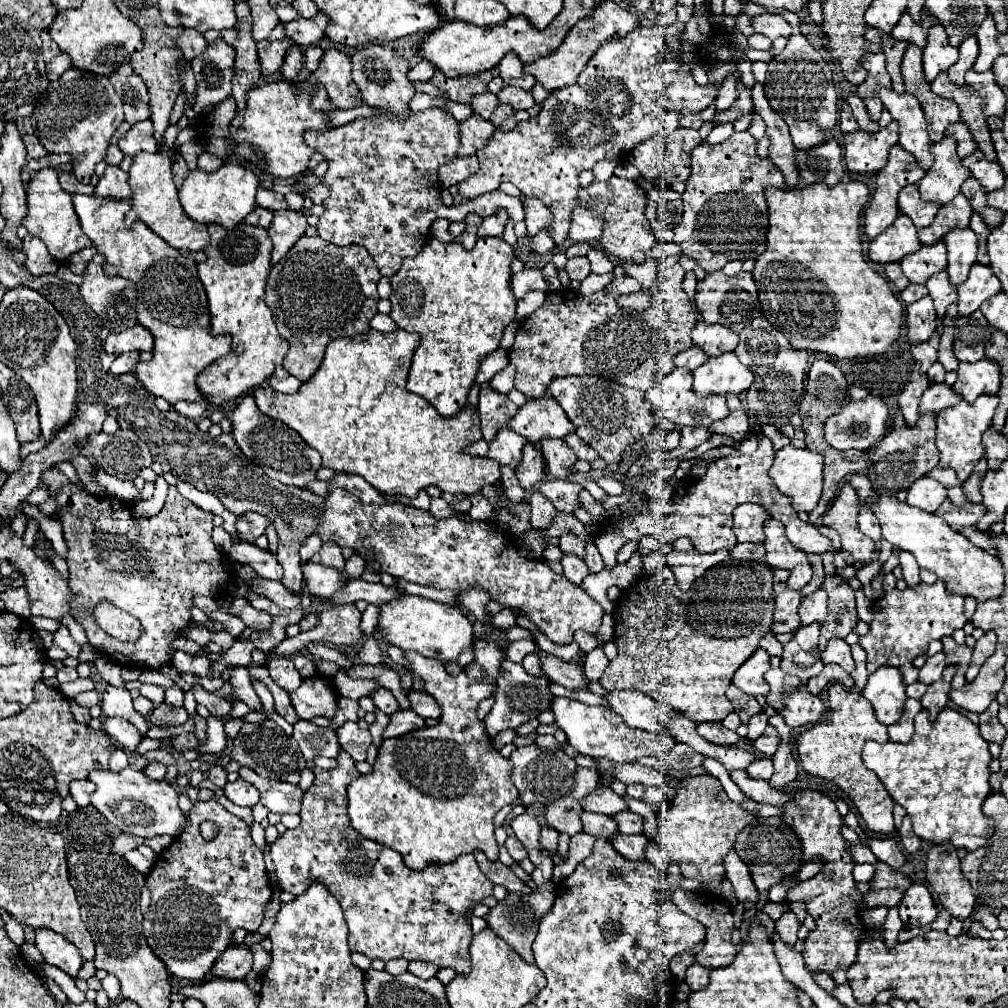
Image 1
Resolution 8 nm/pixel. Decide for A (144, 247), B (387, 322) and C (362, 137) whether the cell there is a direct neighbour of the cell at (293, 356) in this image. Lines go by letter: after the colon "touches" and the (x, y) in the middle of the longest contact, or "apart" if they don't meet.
A: apart
B: touches (370, 321)
C: touches (354, 244)

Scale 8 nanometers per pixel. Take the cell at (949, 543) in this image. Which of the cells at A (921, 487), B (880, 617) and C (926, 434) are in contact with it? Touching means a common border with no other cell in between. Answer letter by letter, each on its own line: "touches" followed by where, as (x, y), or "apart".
A: touches (918, 507)
B: touches (948, 590)
C: touches (886, 492)

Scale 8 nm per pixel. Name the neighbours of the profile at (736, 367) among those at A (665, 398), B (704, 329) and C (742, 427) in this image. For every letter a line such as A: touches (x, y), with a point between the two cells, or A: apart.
A: touches (701, 395)
B: touches (722, 353)
C: touches (734, 393)

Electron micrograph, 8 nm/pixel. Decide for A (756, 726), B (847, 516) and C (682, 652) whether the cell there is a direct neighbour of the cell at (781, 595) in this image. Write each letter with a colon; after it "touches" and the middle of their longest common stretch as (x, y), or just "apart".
A: apart
B: apart
C: touches (774, 608)

